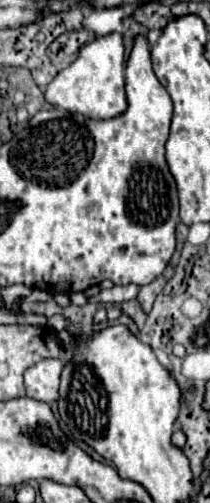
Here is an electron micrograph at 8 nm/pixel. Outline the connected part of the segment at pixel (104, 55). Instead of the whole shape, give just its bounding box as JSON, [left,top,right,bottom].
[45,33,127,119]

